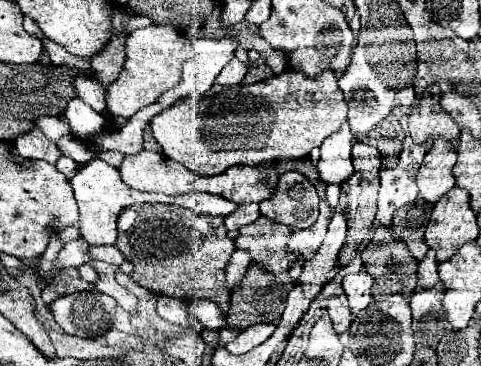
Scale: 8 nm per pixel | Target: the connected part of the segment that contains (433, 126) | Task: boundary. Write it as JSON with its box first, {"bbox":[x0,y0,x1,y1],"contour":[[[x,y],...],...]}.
{"bbox":[408,94,460,144],"contour":[[[424,94],[420,104],[412,108],[408,116],[410,134],[416,144],[434,142],[434,138],[444,138],[448,142],[456,142],[460,128],[452,122],[452,118],[438,106],[436,98]]]}

